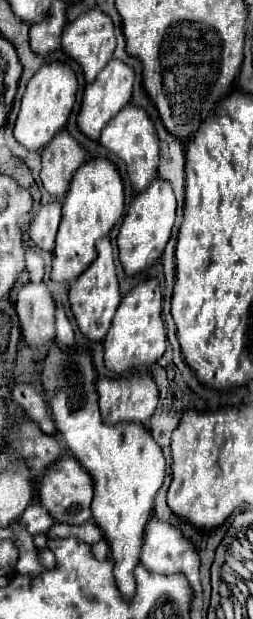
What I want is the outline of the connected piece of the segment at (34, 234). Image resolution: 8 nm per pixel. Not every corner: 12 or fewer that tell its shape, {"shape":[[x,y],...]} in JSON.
{"shape":[[61,202],[39,208],[29,236],[41,250],[55,248]]}

